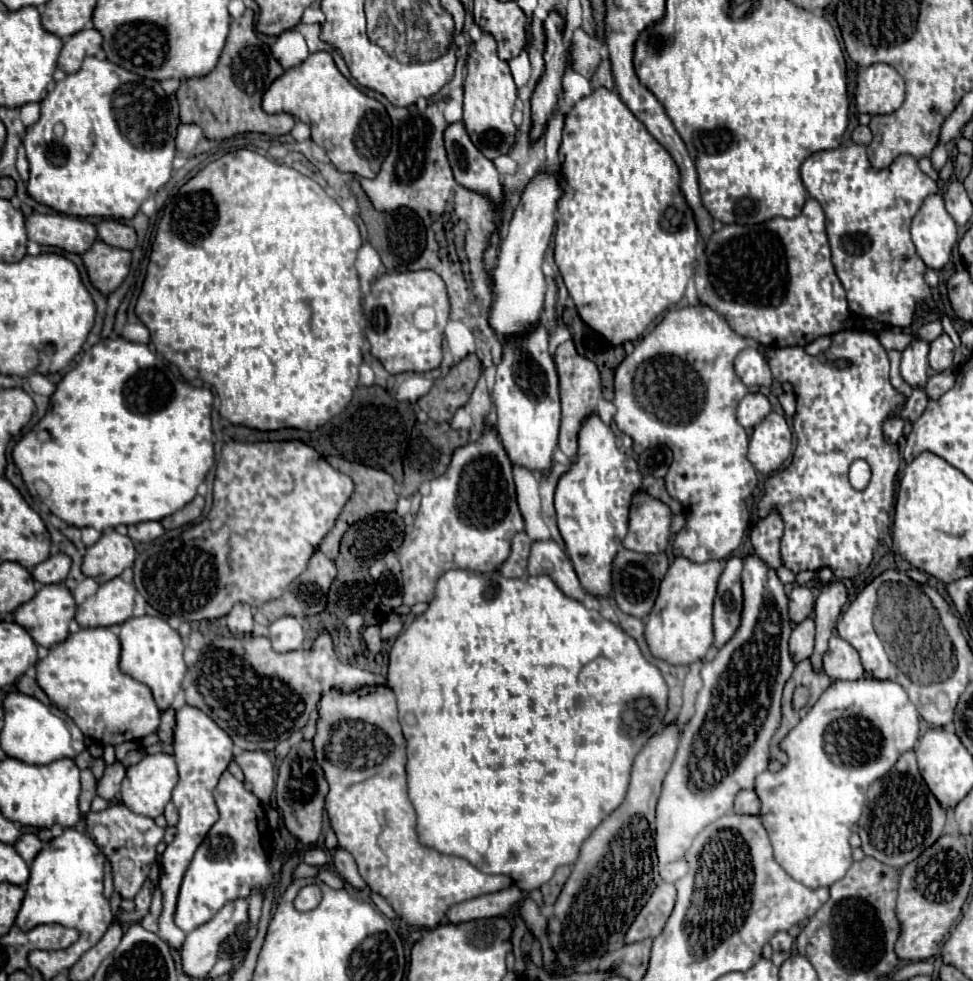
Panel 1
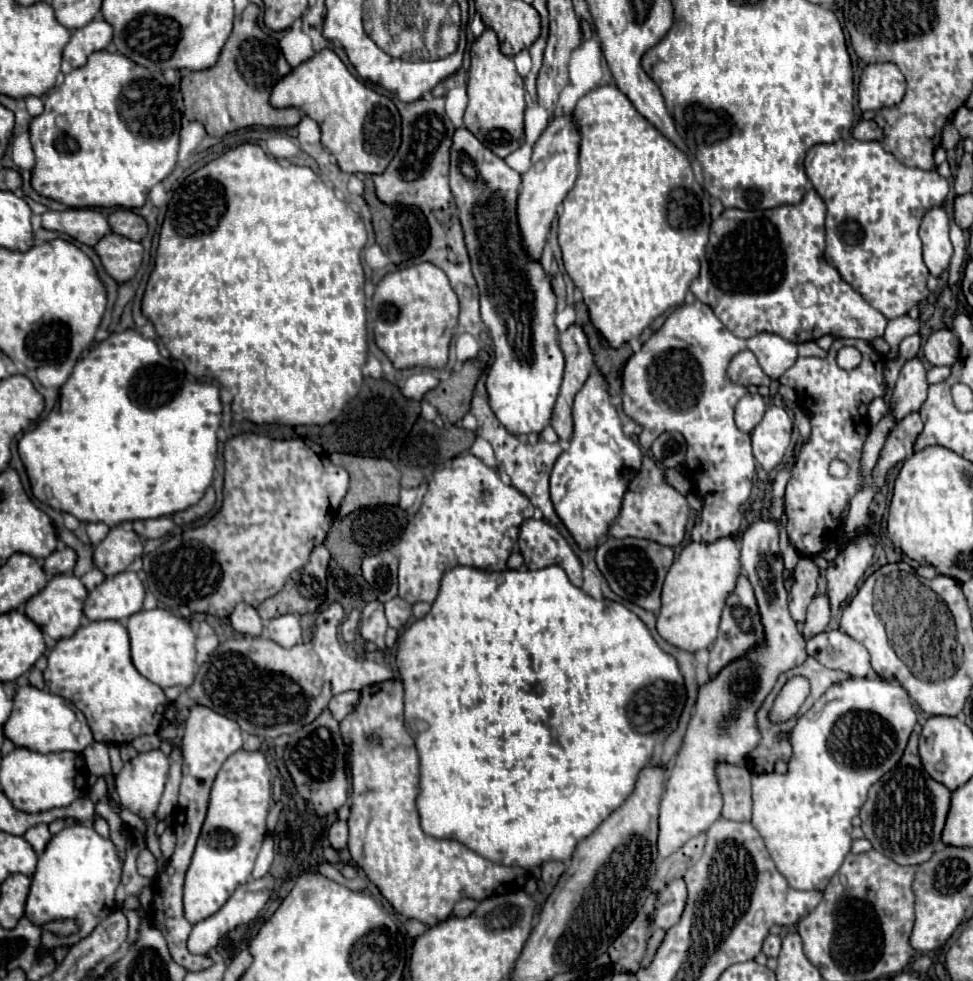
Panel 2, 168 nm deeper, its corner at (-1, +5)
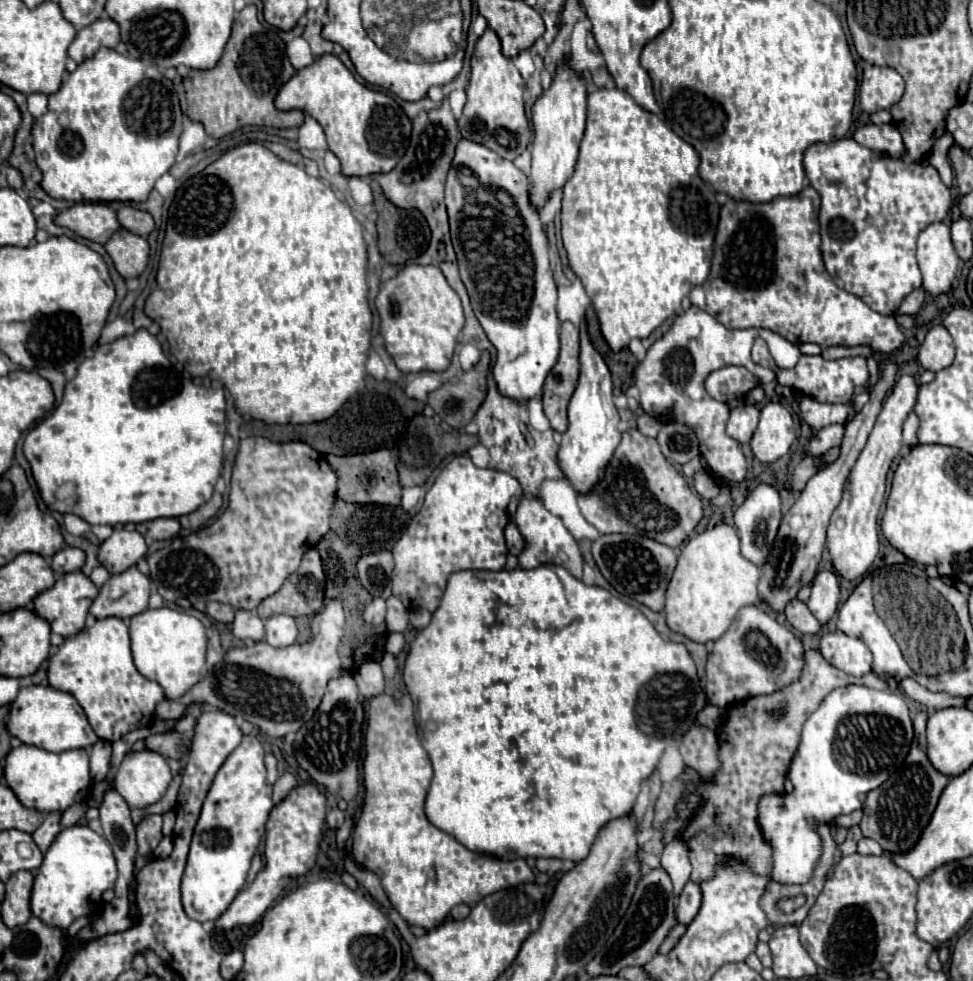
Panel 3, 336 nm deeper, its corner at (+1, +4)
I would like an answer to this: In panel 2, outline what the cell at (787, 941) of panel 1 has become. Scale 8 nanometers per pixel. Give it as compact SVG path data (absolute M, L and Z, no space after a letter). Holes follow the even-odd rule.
M767 936L763 942L763 954L767 958L777 958L781 950L781 936Z

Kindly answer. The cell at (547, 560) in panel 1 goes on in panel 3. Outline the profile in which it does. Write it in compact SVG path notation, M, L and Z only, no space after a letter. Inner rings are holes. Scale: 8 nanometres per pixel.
M523 497L519 501L519 507L517 507L517 513L513 517L515 525L519 527L519 533L521 537L525 539L525 547L519 555L519 565L523 565L521 569L535 569L539 565L545 565L545 563L553 563L553 565L561 565L565 567L569 573L573 573L573 577L581 579L581 565L583 565L583 559L581 559L581 551L573 539L573 535L567 531L567 527L563 525L563 521L555 515L551 515L543 501L541 499L529 499L529 497Z

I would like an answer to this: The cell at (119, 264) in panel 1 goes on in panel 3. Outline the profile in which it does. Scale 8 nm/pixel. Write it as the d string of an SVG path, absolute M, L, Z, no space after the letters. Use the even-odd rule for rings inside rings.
M119 229L105 243L105 251L115 263L115 269L123 279L133 279L143 273L149 259L149 245L143 237L129 233L127 229Z

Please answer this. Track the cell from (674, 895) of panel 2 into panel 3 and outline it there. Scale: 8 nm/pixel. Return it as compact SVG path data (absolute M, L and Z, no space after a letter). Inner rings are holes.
M687 881L683 887L681 895L677 897L677 909L675 909L675 919L683 925L689 925L693 917L697 915L697 909L701 907L701 891L699 885L693 881Z

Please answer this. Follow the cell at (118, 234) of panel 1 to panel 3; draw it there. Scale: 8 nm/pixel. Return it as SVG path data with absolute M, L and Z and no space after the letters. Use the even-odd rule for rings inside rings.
M125 205L117 211L117 221L123 229L127 229L127 231L139 235L139 237L147 237L155 227L153 217L149 213L141 211L141 209L135 209L131 205Z

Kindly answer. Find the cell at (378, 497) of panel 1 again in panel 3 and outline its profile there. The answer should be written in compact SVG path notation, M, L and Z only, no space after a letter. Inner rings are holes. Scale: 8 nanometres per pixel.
M387 449L349 457L329 455L329 463L333 471L339 475L339 489L337 489L339 499L347 503L383 503L383 505L401 503L401 485L397 479L397 467Z

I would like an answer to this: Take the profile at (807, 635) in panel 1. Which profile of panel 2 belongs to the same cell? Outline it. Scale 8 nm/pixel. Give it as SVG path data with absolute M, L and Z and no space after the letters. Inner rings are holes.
M817 594L807 610L807 622L805 622L805 636L815 636L825 632L827 624L831 620L831 606L827 594Z

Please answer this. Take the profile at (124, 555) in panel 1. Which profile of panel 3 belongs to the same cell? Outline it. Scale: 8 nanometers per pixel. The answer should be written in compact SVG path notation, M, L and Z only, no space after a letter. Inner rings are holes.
M115 529L113 535L99 545L99 563L115 575L133 567L145 553L145 539L137 531Z

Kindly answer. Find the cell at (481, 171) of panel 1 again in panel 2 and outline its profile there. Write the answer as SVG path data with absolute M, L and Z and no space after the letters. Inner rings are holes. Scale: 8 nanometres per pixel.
M459 128L453 136L451 146L451 172L449 172L451 192L459 208L459 218L465 234L465 246L471 258L471 270L479 286L481 300L481 320L487 326L491 340L495 344L495 360L487 374L489 404L499 418L499 422L513 434L541 432L551 420L553 404L559 394L563 378L563 352L559 348L559 330L555 328L555 292L541 266L541 262L529 258L523 248L521 230L517 224L517 190L521 184L521 174L505 164L503 158L495 156L487 146L483 146L467 128Z

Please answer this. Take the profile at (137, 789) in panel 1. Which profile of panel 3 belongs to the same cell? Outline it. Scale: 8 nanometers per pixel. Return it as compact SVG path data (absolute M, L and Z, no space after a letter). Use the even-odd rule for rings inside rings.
M149 749L129 751L115 773L115 789L131 809L157 803L171 781L167 761Z

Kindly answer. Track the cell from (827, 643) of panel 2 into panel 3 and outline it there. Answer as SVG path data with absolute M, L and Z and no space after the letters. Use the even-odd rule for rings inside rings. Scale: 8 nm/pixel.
M843 631L825 633L819 641L819 653L833 667L861 677L871 671L871 651L857 637L849 637Z

